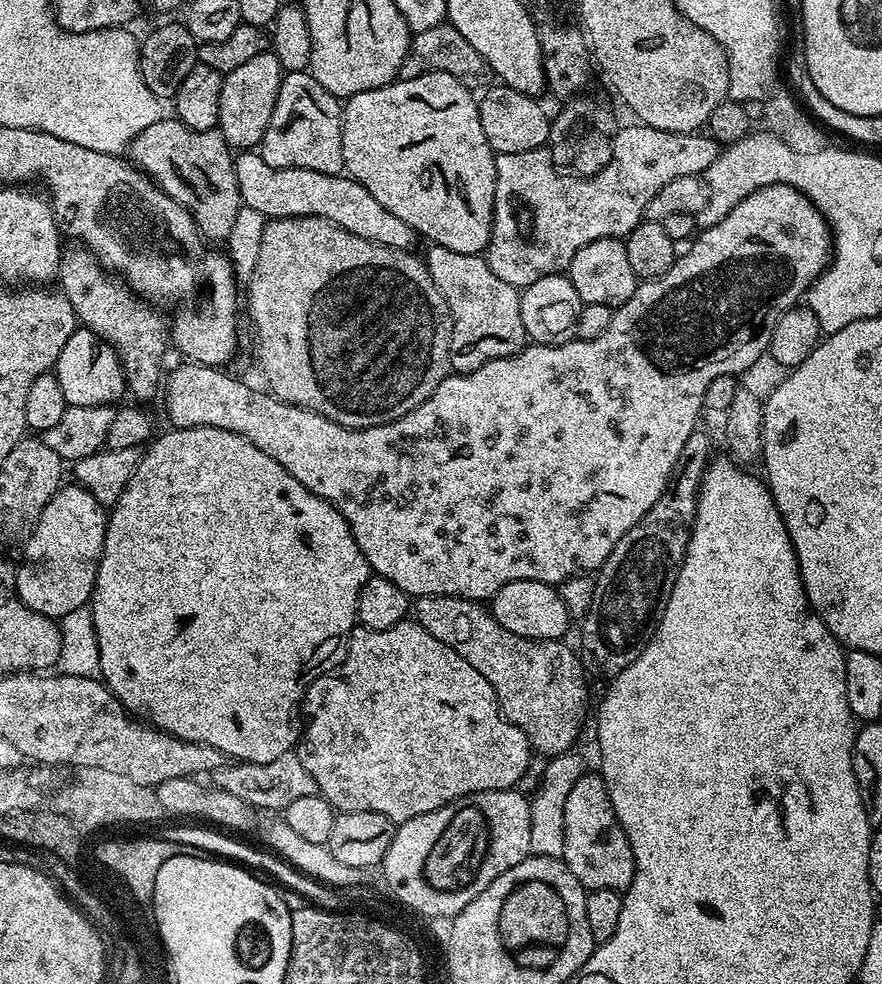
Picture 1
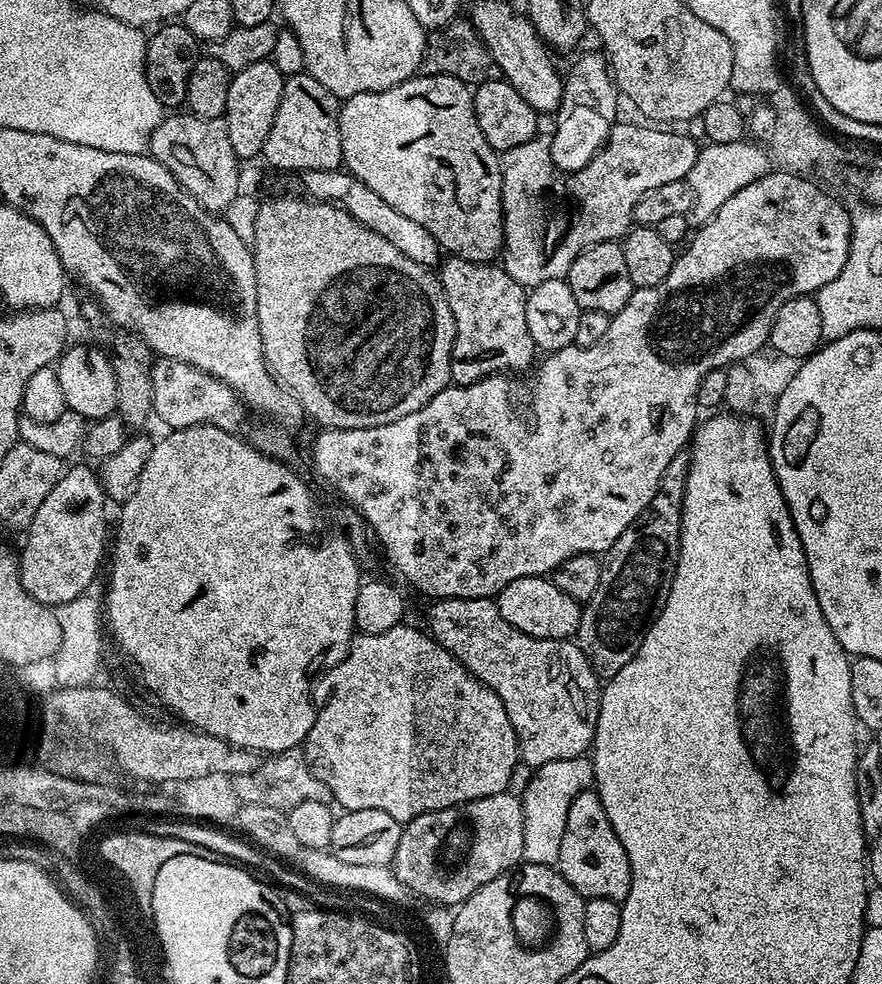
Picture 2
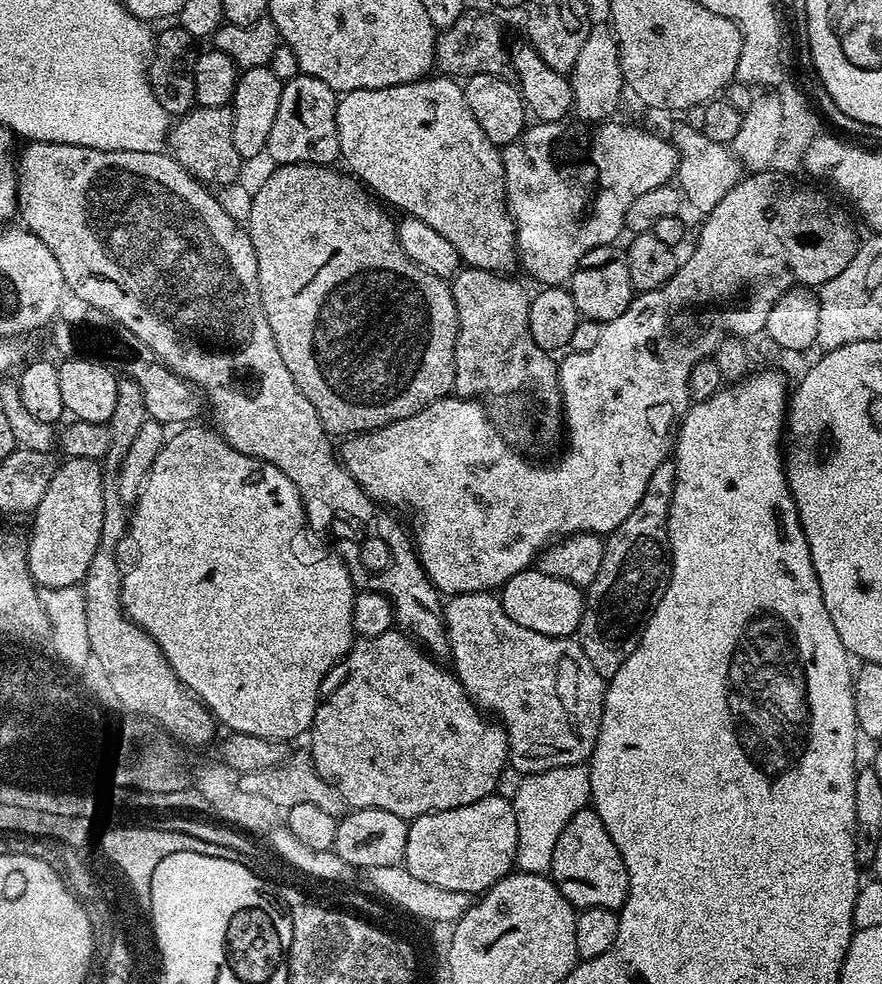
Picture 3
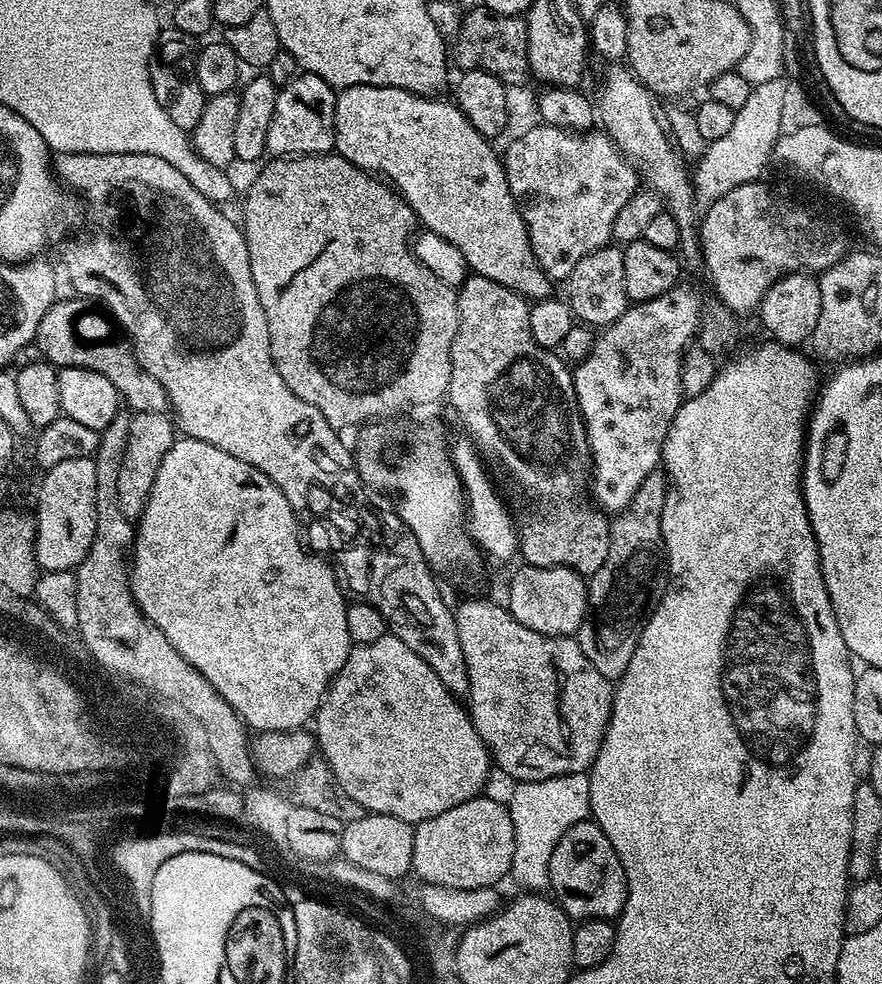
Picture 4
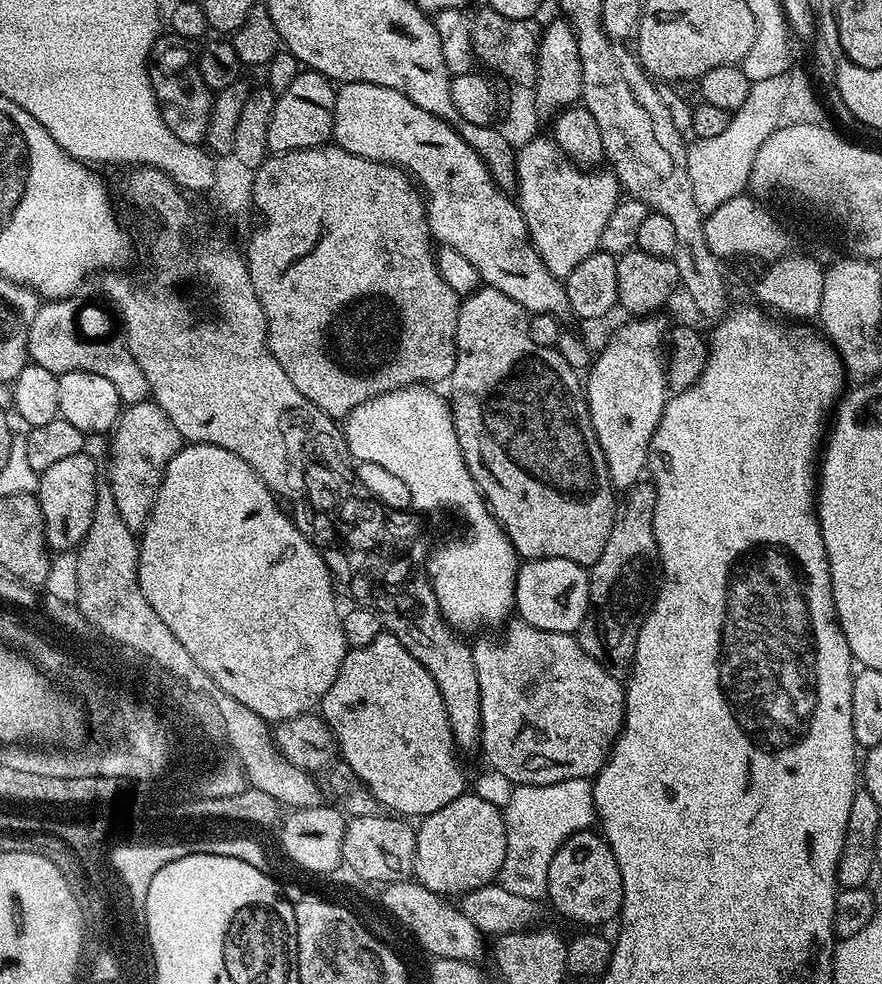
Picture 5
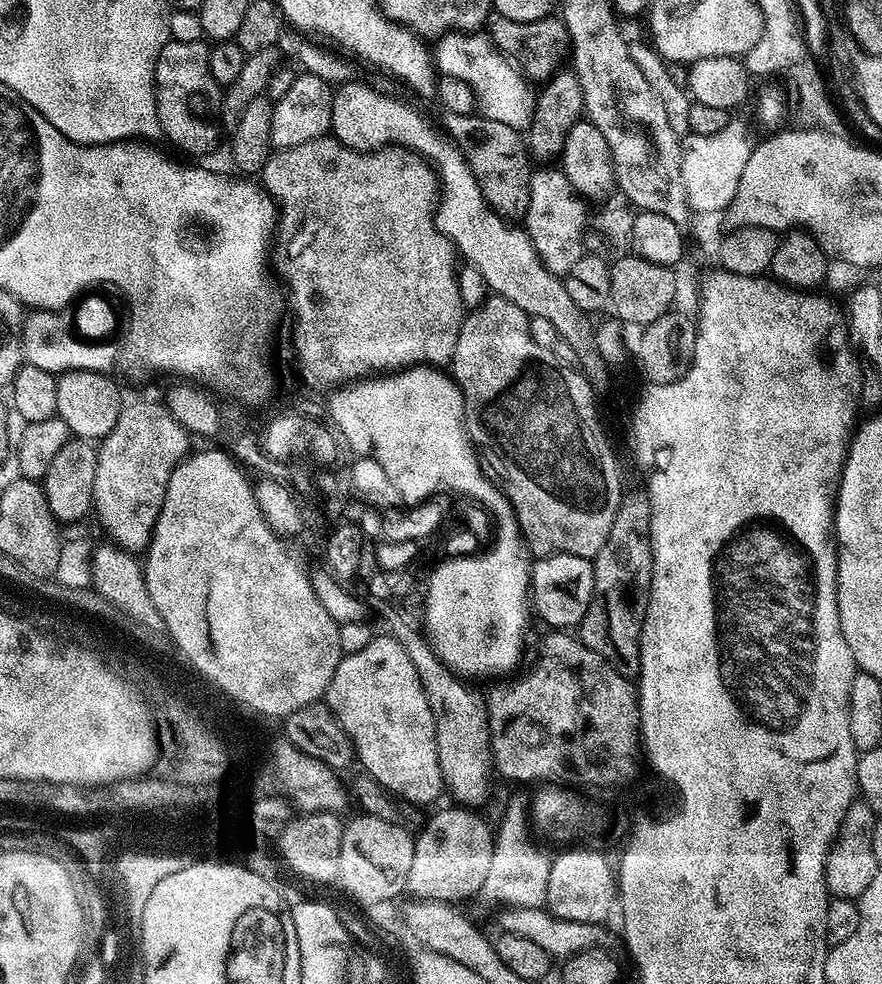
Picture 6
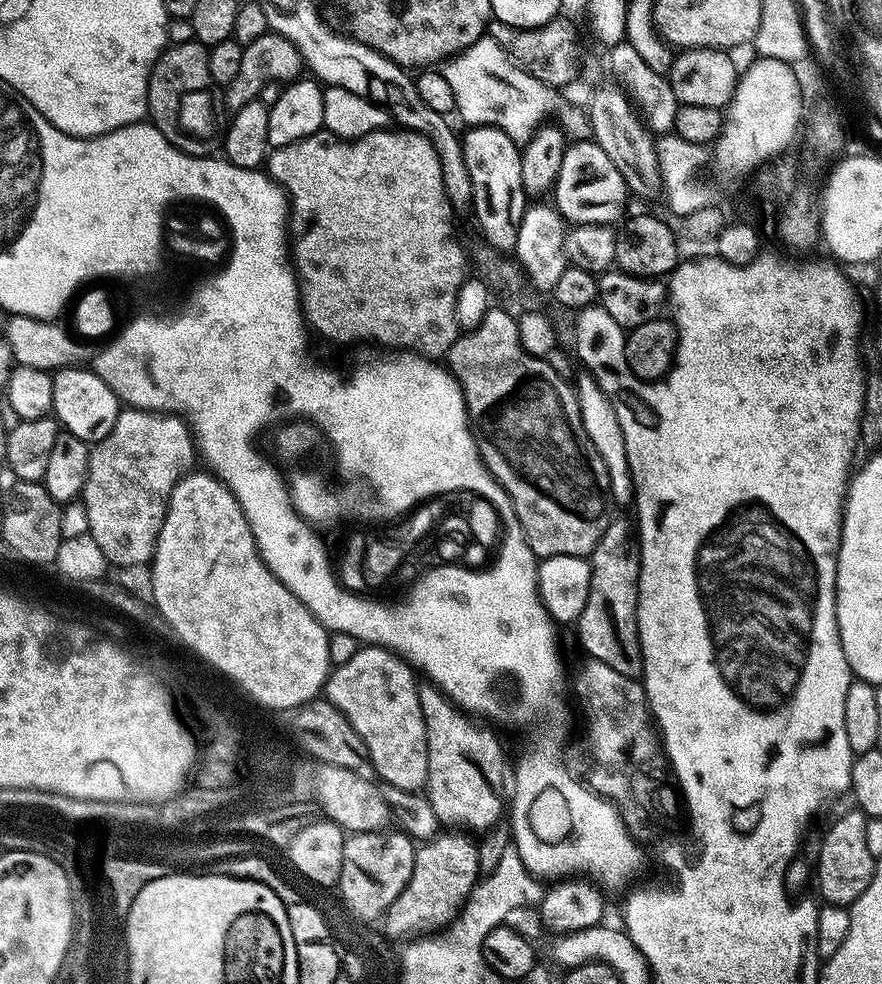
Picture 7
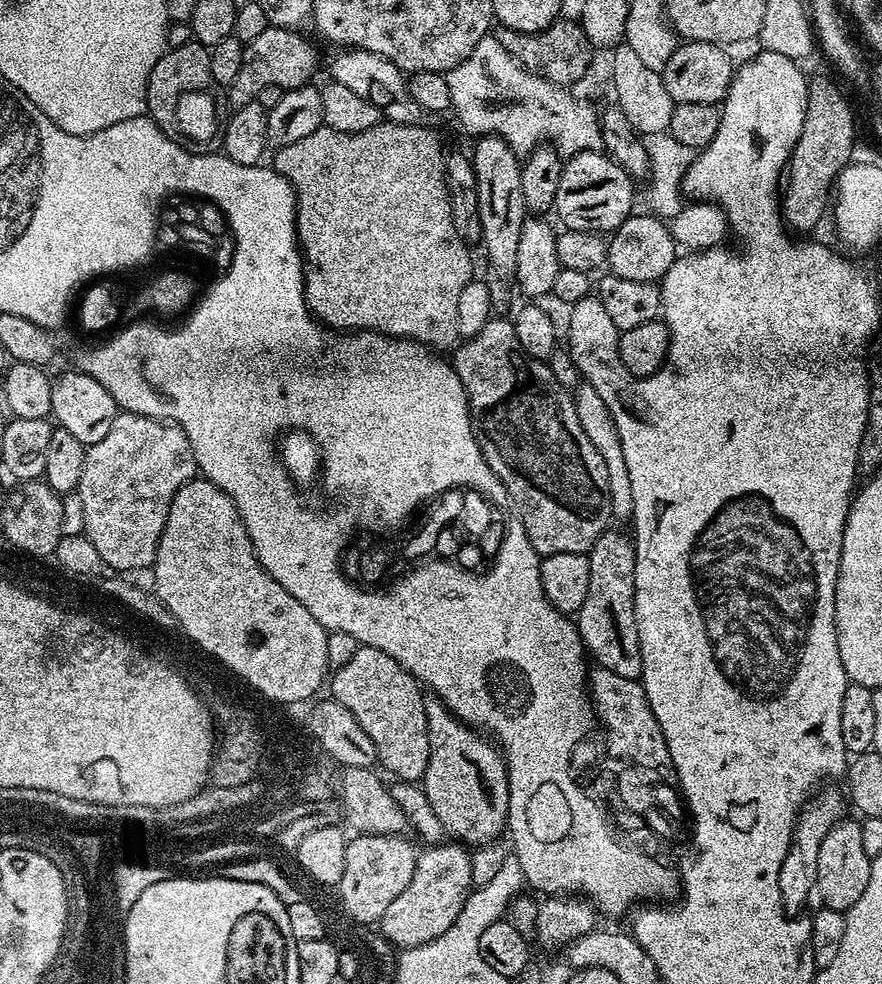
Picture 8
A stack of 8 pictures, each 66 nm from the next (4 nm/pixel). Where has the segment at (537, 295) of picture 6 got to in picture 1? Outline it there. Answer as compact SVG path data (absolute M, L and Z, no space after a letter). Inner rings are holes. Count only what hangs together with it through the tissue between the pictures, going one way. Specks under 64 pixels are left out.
M423 72L418 78L409 80L395 79L392 83L366 90L362 94L354 94L347 97L342 104L342 158L344 159L344 172L357 180L390 214L402 218L406 226L415 230L417 237L428 239L428 242L438 246L446 246L446 250L454 250L457 254L470 254L471 256L481 255L487 249L492 237L492 219L494 218L494 186L496 185L496 157L490 142L486 142L486 134L482 131L480 121L480 106L477 97L472 97L473 89L467 84L458 82L445 72Z

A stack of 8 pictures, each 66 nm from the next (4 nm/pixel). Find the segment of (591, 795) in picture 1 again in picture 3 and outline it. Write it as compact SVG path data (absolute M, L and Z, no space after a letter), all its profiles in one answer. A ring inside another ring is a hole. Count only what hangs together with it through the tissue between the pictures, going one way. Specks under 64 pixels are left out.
M589 806L578 810L578 814L574 814L574 818L570 818L570 822L566 822L566 830L562 830L562 834L558 837L558 842L554 845L554 858L552 859L552 871L550 873L551 883L556 885L556 890L572 903L573 908L583 910L586 908L610 908L619 910L623 908L626 898L628 897L628 871L626 870L626 862L622 858L622 854L618 854L618 846L614 846L614 838L610 838L610 834L606 834L606 826L602 826L602 818L598 818L596 809Z

